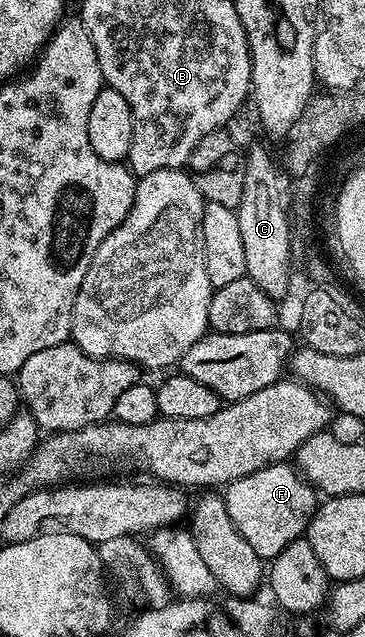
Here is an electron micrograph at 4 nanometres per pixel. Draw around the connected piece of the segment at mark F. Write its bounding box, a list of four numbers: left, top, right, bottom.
[224,463,320,559]

